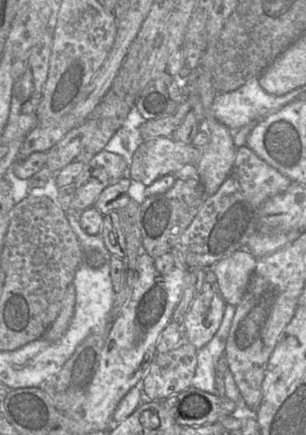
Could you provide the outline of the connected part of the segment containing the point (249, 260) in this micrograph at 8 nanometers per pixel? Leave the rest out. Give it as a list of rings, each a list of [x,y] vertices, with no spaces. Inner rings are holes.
[[[237,250],[212,266],[218,293],[226,304],[237,306],[240,303],[256,263],[257,258],[248,250]]]

